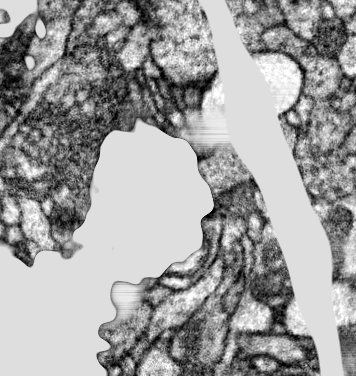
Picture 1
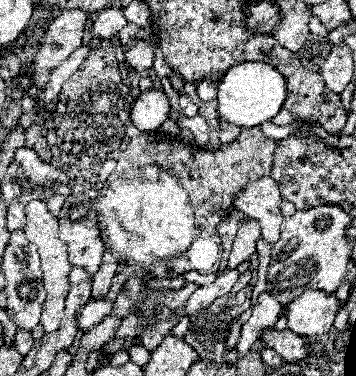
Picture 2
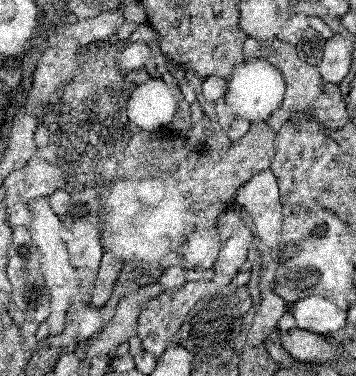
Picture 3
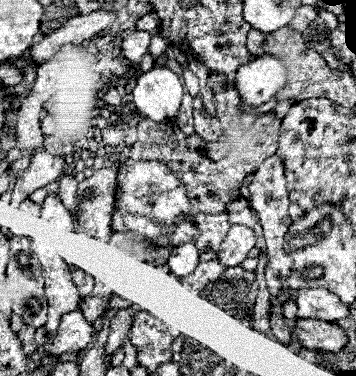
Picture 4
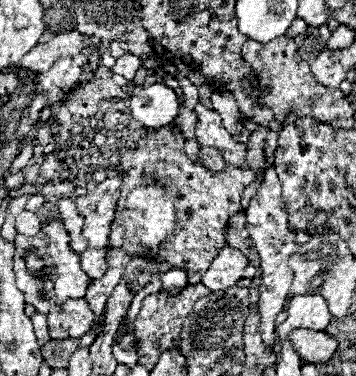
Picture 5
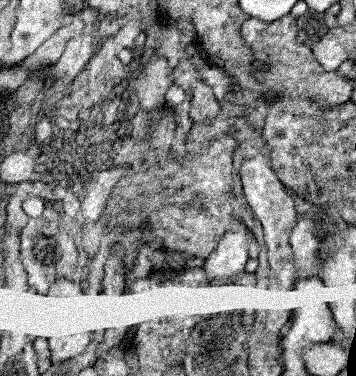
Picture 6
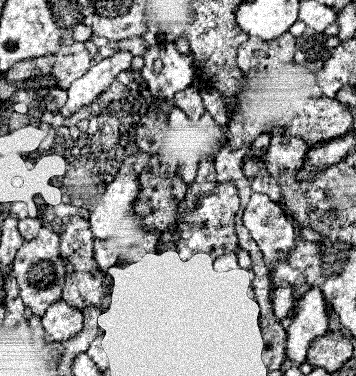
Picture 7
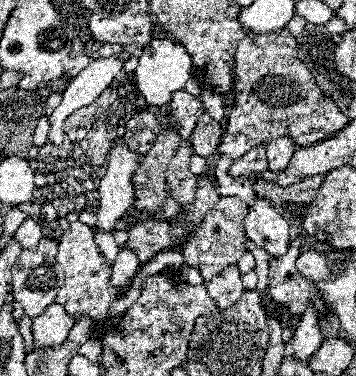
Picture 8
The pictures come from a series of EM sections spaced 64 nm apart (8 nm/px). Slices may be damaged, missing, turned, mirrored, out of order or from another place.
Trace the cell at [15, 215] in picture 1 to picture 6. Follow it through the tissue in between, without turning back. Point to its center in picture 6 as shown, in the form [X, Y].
[34, 206]

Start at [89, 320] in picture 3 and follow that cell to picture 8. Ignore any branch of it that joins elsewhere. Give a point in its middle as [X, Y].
[50, 329]

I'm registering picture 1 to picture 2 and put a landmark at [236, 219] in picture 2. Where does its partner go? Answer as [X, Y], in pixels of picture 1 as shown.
[222, 215]

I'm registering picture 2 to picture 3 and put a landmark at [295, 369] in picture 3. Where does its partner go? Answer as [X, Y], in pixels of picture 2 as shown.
[284, 371]

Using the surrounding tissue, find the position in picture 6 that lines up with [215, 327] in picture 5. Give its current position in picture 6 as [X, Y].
[216, 340]

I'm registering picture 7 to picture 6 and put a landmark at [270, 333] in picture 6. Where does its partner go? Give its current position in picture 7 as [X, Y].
[271, 323]

